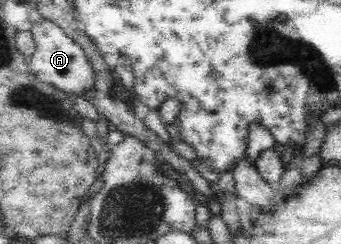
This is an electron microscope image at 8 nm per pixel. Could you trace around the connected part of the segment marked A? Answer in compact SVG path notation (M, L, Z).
M42 18L41 24L34 24L31 34L37 43L37 51L29 58L29 70L39 82L51 84L62 92L75 94L89 100L90 94L95 90L95 71L87 58L82 46L79 46L73 39L69 38L63 29L53 22Z

